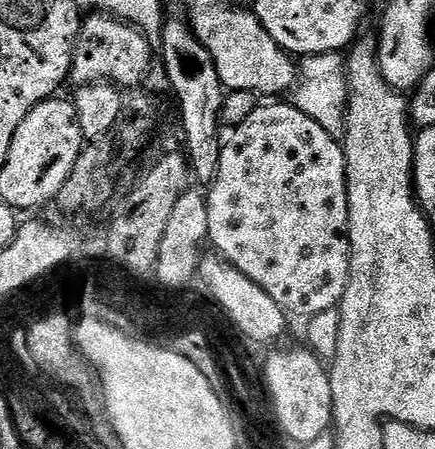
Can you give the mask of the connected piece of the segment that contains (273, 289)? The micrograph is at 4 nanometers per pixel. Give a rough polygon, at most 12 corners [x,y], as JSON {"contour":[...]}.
{"contour":[[291,102],[227,133],[207,243],[289,317],[350,278],[341,141]]}

